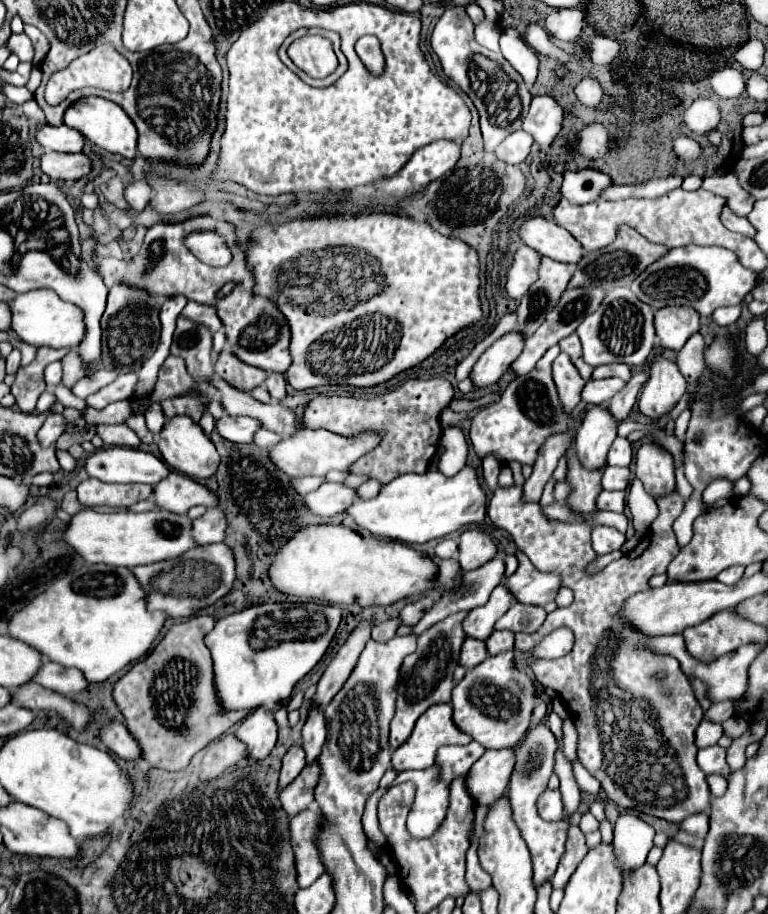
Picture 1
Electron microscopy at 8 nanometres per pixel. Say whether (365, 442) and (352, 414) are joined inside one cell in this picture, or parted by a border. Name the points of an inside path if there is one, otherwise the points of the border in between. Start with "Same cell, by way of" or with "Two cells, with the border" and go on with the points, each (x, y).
Two cells, with the border (329, 430), (332, 433), (339, 433), (345, 436), (354, 436), (365, 430), (381, 434), (381, 443), (351, 466)

